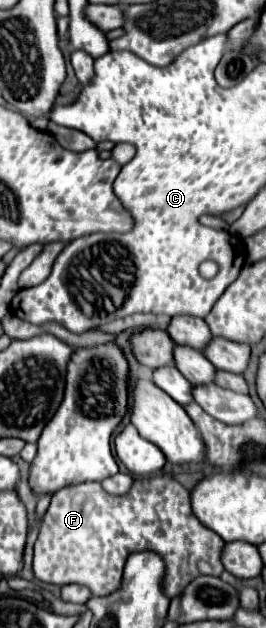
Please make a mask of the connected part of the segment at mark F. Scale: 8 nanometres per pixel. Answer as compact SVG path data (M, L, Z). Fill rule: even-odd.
M168 474L152 476L152 478L136 478L134 488L126 496L110 496L108 492L104 492L100 482L82 482L82 484L66 486L52 496L50 508L42 520L40 534L34 544L34 574L40 582L50 582L58 586L76 582L88 586L94 596L108 596L120 584L128 554L140 550L154 550L162 554L166 562L164 594L174 598L196 576L202 574L220 576L224 572L220 560L224 544L226 542L216 532L212 532L202 522L198 522L198 518L192 512L190 492Z

